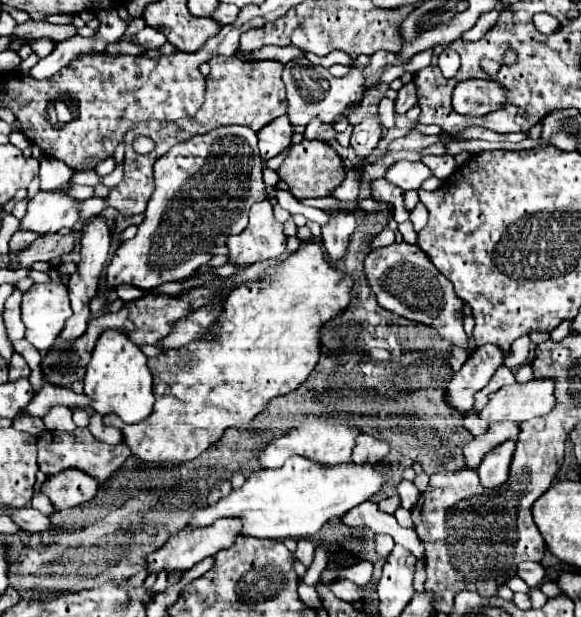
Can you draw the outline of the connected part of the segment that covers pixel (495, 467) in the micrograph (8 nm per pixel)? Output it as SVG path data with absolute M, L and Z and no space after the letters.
M506 440L502 444L498 444L496 448L492 448L484 456L482 464L476 470L478 476L480 476L482 486L496 488L496 486L500 486L500 484L504 484L508 480L514 448L516 448L516 442L514 440Z

